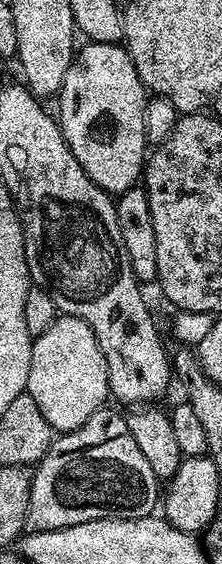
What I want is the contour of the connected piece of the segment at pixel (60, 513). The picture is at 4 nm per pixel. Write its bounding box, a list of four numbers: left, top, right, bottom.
[26,406,160,532]

